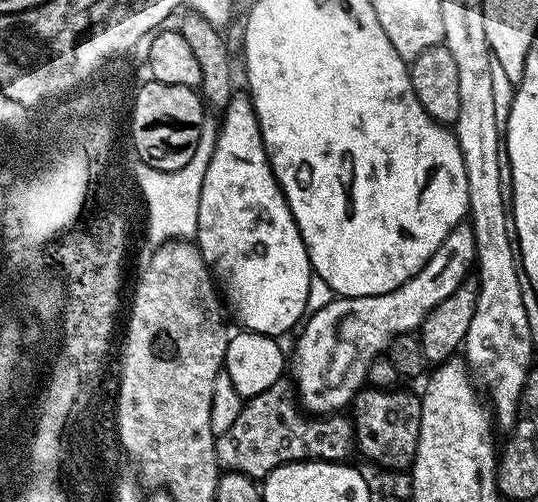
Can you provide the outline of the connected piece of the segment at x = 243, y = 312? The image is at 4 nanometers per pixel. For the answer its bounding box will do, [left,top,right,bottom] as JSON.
[194,93,314,337]

